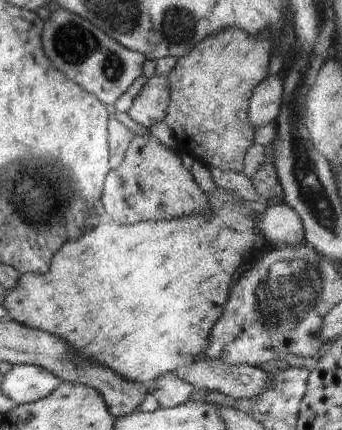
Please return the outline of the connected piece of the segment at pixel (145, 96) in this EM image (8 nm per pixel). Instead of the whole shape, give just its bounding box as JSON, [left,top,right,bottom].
[128,76,170,128]

